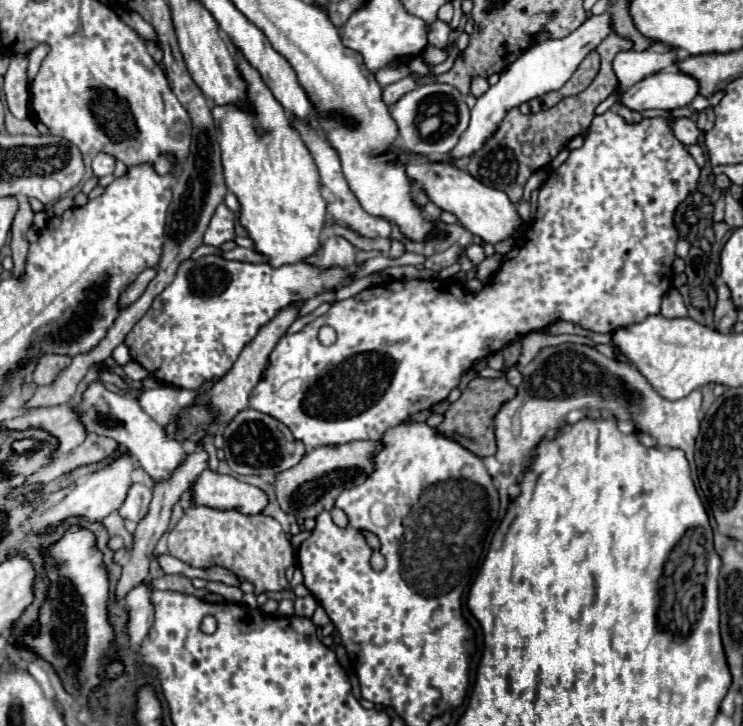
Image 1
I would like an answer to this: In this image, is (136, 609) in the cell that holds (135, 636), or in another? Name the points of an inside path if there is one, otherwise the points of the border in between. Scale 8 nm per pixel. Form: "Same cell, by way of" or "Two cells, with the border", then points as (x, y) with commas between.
Same cell, by way of (136, 623)

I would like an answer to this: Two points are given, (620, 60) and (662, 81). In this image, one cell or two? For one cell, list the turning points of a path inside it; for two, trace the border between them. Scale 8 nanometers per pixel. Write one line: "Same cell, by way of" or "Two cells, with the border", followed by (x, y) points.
Two cells, with the border (625, 90), (634, 86), (643, 78), (651, 76), (651, 74), (675, 69)

